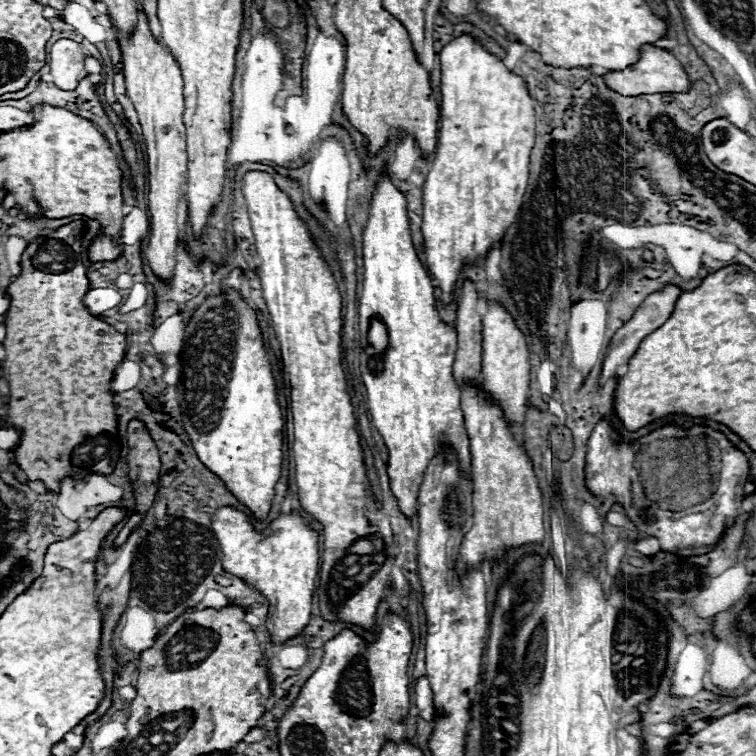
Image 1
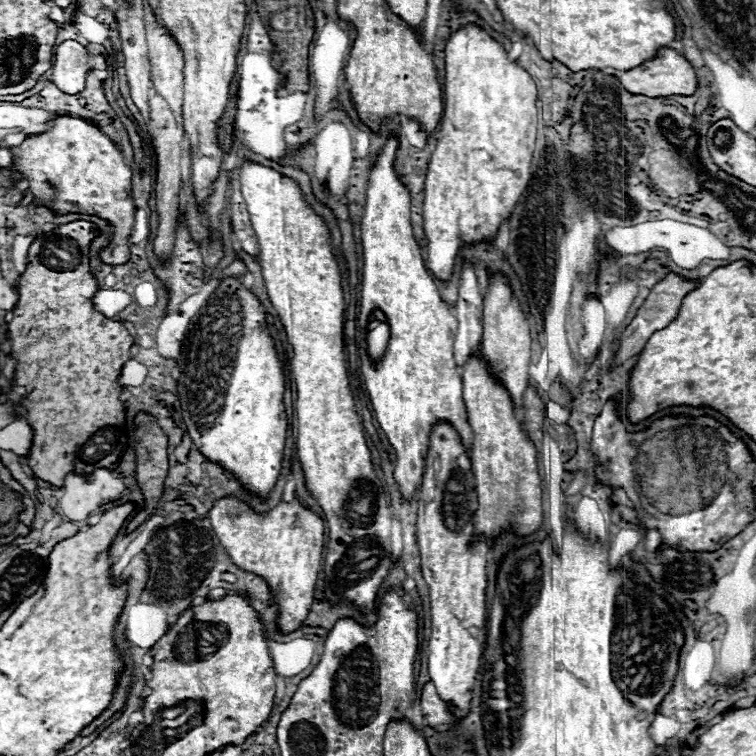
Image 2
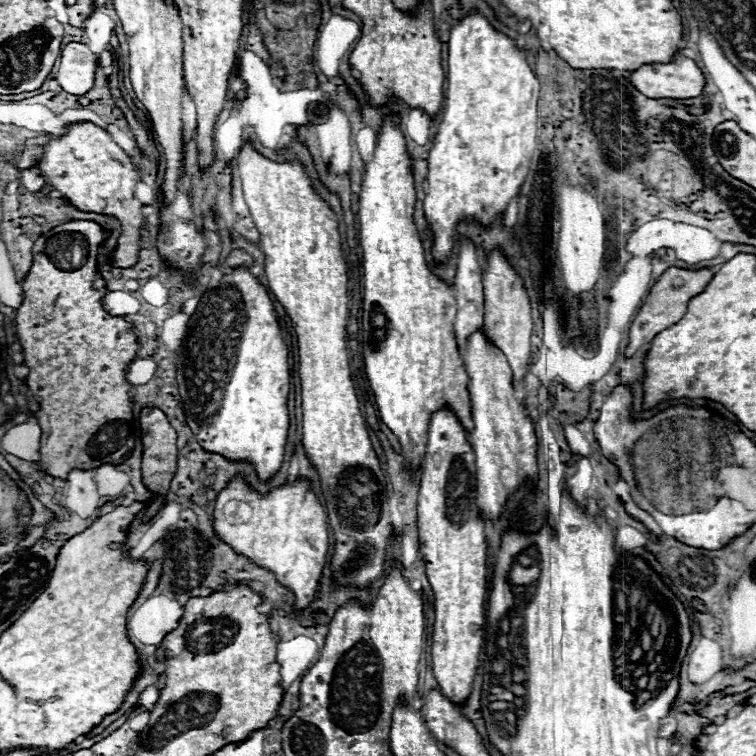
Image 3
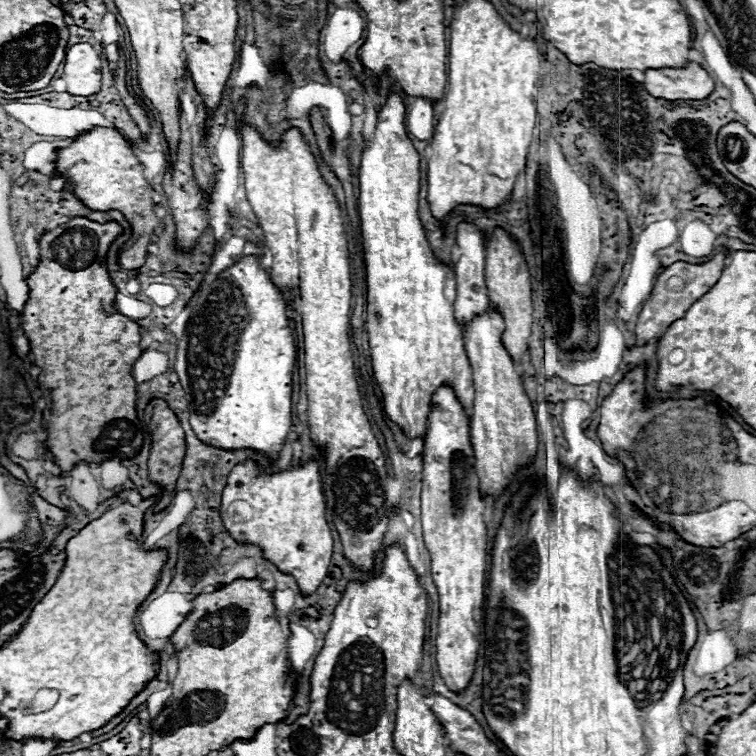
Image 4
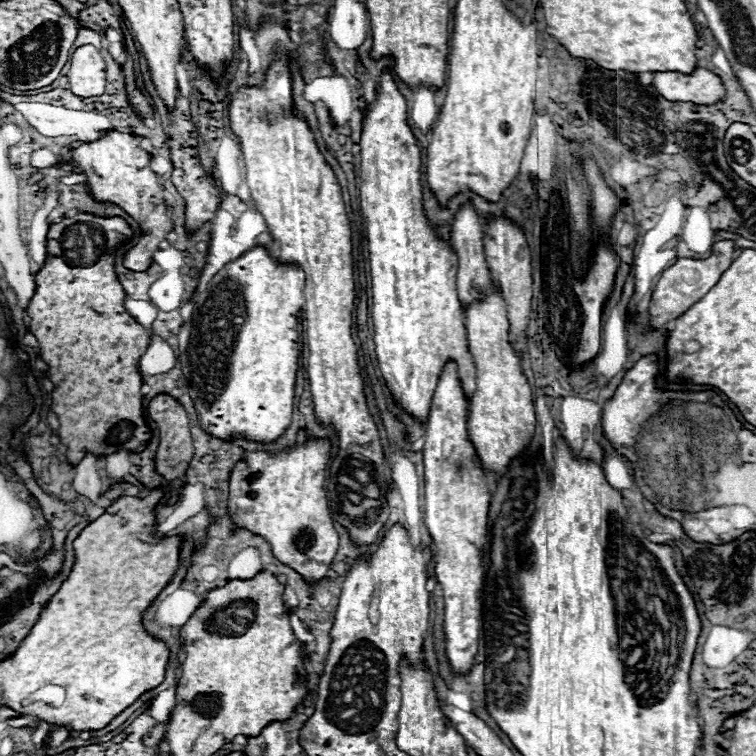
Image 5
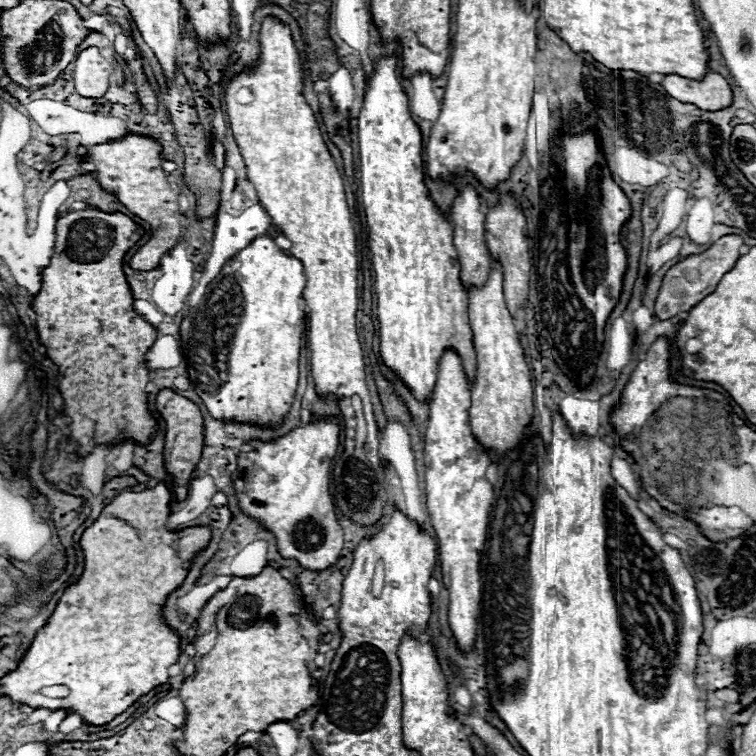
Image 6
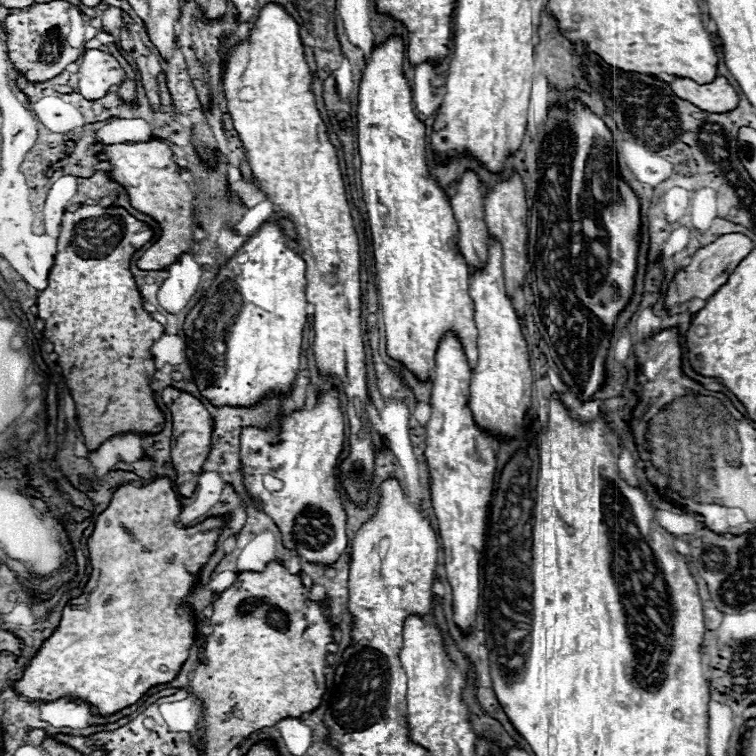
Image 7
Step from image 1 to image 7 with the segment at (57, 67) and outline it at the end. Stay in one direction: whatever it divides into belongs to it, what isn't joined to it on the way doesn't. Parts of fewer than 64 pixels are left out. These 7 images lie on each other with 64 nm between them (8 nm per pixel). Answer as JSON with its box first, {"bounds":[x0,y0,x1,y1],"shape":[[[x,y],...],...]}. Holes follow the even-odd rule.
{"bounds":[78,50,124,100],"shape":[[[86,50],[78,62],[78,92],[86,100],[104,98],[124,78],[124,70],[110,54]]]}

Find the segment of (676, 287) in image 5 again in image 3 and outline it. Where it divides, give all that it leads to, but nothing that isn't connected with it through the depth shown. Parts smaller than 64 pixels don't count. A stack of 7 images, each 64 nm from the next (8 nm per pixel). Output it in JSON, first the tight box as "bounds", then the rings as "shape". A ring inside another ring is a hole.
{"bounds":[622,268,712,358],"shape":[[[668,268],[668,270],[658,278],[658,282],[652,286],[648,298],[644,300],[642,308],[638,310],[638,314],[636,314],[632,326],[630,326],[630,334],[628,334],[628,340],[630,340],[630,342],[628,342],[628,346],[626,346],[626,350],[624,350],[622,354],[624,354],[626,358],[634,356],[636,352],[644,350],[658,332],[666,330],[666,328],[672,326],[674,322],[678,322],[678,320],[682,318],[682,314],[686,312],[688,300],[690,300],[692,296],[700,294],[700,292],[706,288],[706,284],[710,282],[710,278],[712,278],[712,270],[708,270],[708,268],[696,270],[696,272],[694,272],[694,270],[682,270],[682,268]]]}

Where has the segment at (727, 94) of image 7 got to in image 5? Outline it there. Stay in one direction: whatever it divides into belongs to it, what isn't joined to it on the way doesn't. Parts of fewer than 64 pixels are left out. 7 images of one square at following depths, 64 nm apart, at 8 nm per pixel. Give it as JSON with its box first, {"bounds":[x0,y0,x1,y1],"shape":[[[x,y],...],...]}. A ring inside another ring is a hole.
{"bounds":[654,66,724,104],"shape":[[[698,66],[692,74],[654,72],[654,90],[670,102],[698,102],[712,104],[724,98],[724,86],[716,74]]]}

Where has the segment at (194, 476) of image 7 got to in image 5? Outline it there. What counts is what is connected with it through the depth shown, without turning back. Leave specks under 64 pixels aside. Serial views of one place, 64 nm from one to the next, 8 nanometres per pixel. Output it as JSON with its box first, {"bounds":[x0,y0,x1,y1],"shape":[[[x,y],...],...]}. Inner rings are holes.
{"bounds":[146,394,194,488],"shape":[[[158,394],[150,400],[150,404],[146,408],[146,418],[148,418],[148,422],[152,422],[158,428],[158,436],[160,436],[158,450],[156,450],[156,456],[154,456],[156,474],[160,474],[172,486],[180,488],[180,480],[184,478],[188,462],[194,454],[192,440],[190,440],[190,418],[188,418],[186,410],[166,394]]]}

